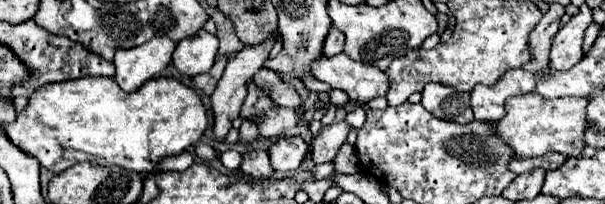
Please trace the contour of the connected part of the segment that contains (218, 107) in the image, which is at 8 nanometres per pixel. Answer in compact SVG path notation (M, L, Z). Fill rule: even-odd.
M273 38L273 40L261 42L261 46L245 46L239 54L235 54L235 56L229 58L225 72L223 72L221 80L217 82L215 92L211 94L211 106L213 106L213 112L215 112L215 128L213 128L213 132L215 132L215 136L219 140L223 140L227 136L227 132L231 128L231 122L239 116L241 104L243 104L245 96L247 96L247 84L253 80L253 74L263 68L263 64L269 58L269 52L275 46L275 42L277 40Z

